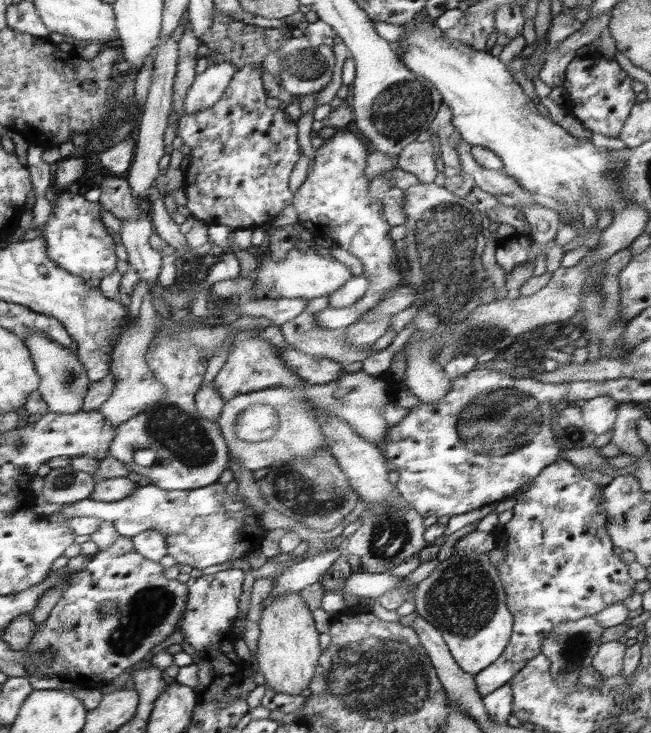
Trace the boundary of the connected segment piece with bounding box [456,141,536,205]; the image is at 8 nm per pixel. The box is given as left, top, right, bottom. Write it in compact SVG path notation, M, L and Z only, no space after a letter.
M458 141L456 143L456 150L458 150L458 158L460 158L460 164L462 164L462 170L466 174L470 174L476 181L478 188L488 192L488 194L509 194L512 197L516 197L520 204L530 205L534 202L532 194L528 190L524 190L516 178L508 176L503 170L488 170L488 168L482 168L476 159L472 157L472 146L465 141Z

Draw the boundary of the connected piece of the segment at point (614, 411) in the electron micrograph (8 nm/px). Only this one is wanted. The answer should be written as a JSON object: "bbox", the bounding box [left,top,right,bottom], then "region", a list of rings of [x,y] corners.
{"bbox":[580,396,619,436],"region":[[[611,396],[587,400],[580,408],[584,424],[596,436],[612,430],[618,420],[619,401]]]}

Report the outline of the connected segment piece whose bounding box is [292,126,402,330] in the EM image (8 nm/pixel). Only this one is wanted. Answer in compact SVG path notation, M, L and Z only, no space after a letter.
M346 126L315 150L315 161L307 174L307 180L296 191L292 203L298 213L298 223L308 229L315 237L329 238L338 243L336 247L348 250L360 258L363 274L368 279L366 294L346 309L328 305L315 314L316 324L336 330L346 328L360 321L362 314L376 306L386 297L388 291L402 282L396 262L396 252L392 240L386 236L390 225L384 217L384 202L379 196L372 196L371 181L365 175L370 151L358 138L360 134L352 126Z

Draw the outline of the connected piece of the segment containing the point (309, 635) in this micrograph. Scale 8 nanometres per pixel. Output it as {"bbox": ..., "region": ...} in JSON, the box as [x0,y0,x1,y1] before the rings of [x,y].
{"bbox":[253,592,320,695],"region":[[[283,592],[261,610],[258,621],[260,636],[253,653],[253,663],[264,675],[266,688],[284,694],[300,695],[300,690],[306,688],[314,678],[314,670],[318,670],[316,666],[320,658],[320,634],[316,630],[310,609],[301,592]]]}

